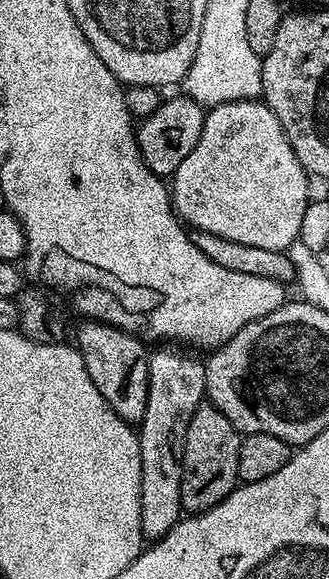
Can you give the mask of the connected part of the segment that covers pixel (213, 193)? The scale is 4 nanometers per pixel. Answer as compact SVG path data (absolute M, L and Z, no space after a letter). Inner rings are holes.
M249 98L239 102L225 102L206 110L204 128L200 132L200 140L196 140L196 148L192 148L192 152L188 152L188 156L184 156L184 164L180 164L180 168L176 168L176 172L172 176L172 201L179 219L195 231L212 232L212 236L224 236L224 240L232 240L236 244L252 244L252 248L286 252L293 242L298 241L300 223L304 220L304 208L312 201L309 181L311 182L311 179L300 164L296 152L292 152L292 144L288 144L288 136L280 124L280 120L276 120L272 108L268 108L265 101Z

